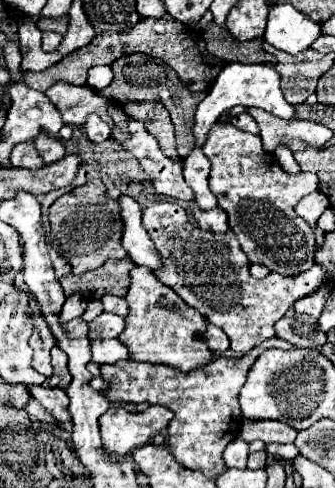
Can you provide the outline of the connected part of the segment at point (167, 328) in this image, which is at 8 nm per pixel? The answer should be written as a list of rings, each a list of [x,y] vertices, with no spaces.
[[[133,267],[131,287],[125,299],[131,313],[125,319],[127,327],[119,335],[119,341],[129,347],[133,361],[171,365],[179,371],[191,371],[215,357],[205,343],[205,319],[201,313],[175,295],[171,287],[163,285],[147,267]]]

